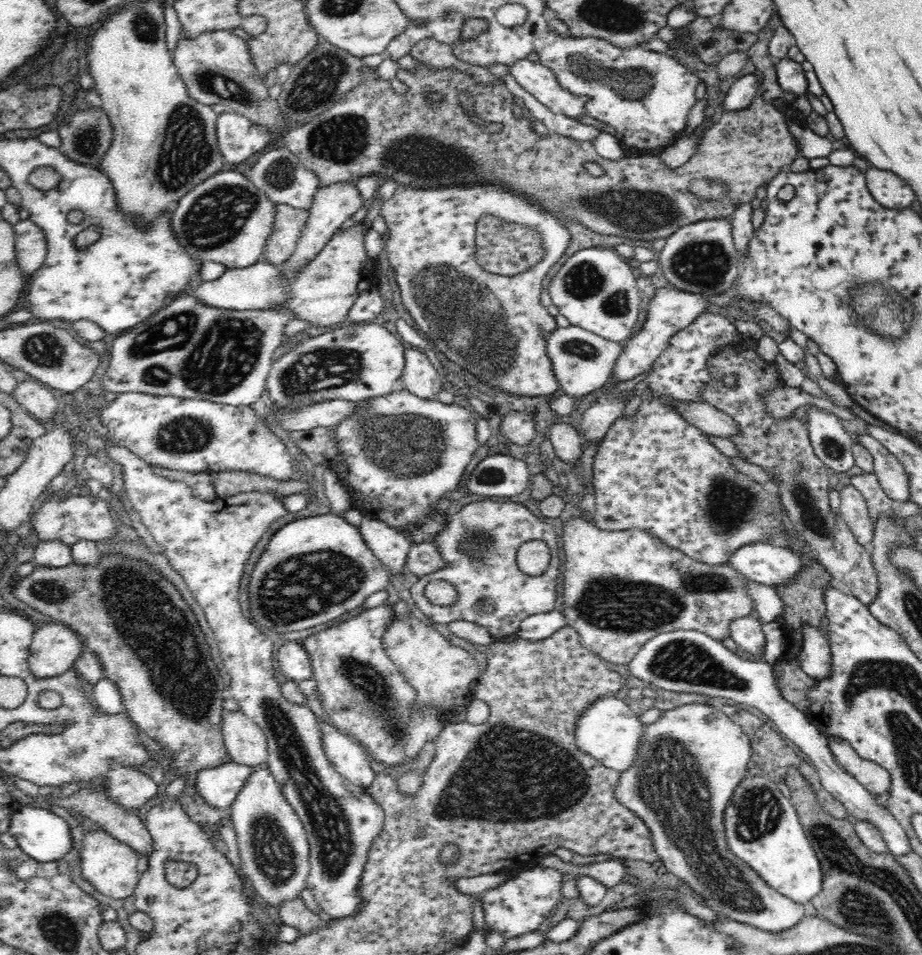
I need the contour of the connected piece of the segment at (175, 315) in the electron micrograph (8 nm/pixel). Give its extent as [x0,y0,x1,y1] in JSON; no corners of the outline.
[100,294,295,406]

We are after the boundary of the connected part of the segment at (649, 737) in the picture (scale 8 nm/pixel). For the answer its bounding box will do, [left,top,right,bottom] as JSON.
[614,701,805,932]

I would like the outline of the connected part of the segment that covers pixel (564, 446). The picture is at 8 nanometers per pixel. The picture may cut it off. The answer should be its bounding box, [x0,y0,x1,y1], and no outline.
[549,423,582,464]

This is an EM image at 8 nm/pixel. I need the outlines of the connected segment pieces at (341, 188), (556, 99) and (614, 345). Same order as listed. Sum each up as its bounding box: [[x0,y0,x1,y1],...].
[[281,181,363,283],[509,60,588,122],[544,324,623,401]]

